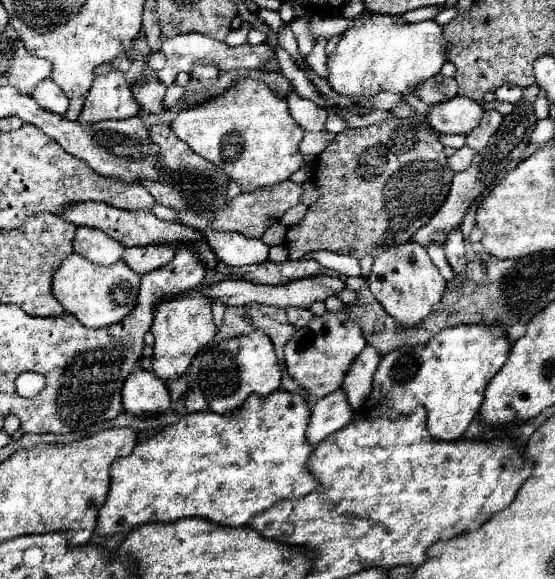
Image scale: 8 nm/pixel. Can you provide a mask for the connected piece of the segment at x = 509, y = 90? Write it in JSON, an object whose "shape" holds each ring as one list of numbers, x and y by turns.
{"shape":[[500,86,496,90,496,100,500,100,500,102,516,104,516,102,520,102,520,98,522,98,522,88,518,88,518,86]]}

